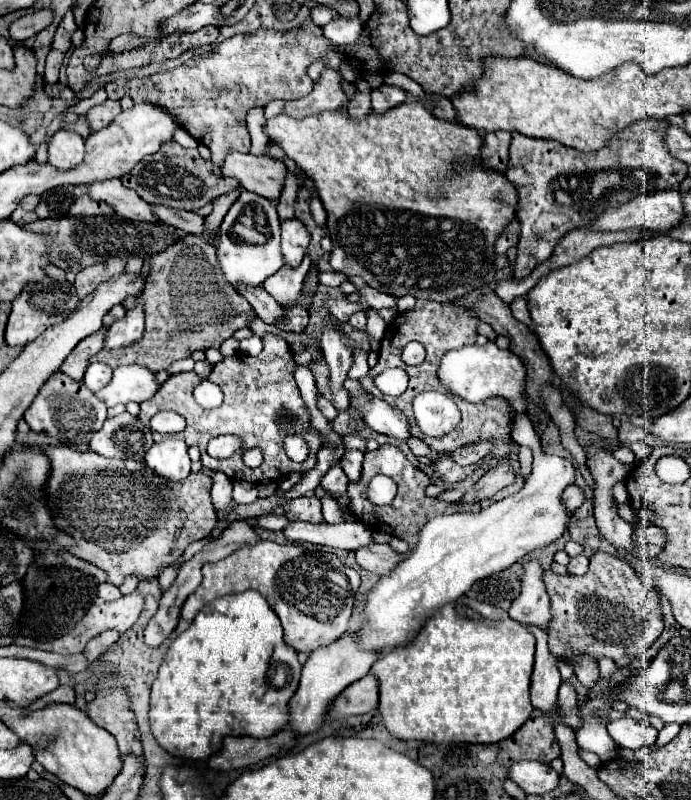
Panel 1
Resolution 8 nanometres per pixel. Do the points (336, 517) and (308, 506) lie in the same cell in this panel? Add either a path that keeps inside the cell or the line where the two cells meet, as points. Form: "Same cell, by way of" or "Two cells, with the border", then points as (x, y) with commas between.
Two cells, with the border (315, 495), (322, 501), (322, 513), (324, 517), (324, 522)

